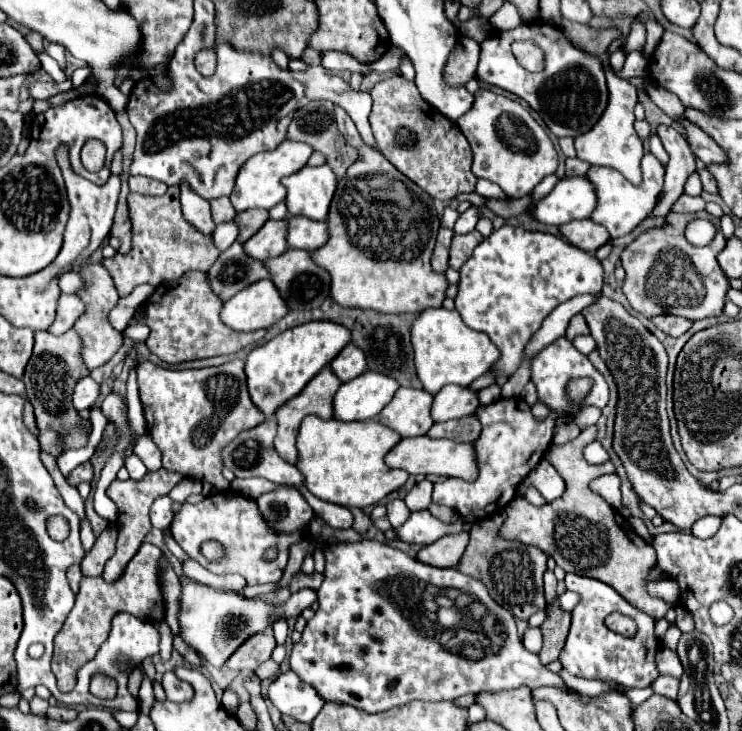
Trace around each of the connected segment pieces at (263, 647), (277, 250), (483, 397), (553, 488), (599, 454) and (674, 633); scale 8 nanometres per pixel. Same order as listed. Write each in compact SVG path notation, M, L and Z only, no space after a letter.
M265 630L253 638L249 638L243 646L235 650L235 654L229 658L229 668L239 672L253 672L261 662L269 660L271 652L275 648L273 630Z
M287 218L279 222L267 220L267 224L255 236L251 236L251 240L243 244L245 254L259 262L265 262L267 258L277 258L287 250L285 234L287 234Z
M494 383L478 391L478 398L481 405L488 405L501 397L501 387Z
M541 460L541 462L529 472L527 480L519 486L519 490L523 492L523 490L525 490L527 486L531 486L531 484L543 494L543 498L545 498L547 502L557 500L557 498L565 492L565 482L559 480L559 472L557 472L547 460Z
M597 440L585 446L583 456L585 456L585 458L587 458L587 462L591 462L591 464L603 464L603 462L607 462L607 460L609 460L607 452L603 450L603 446L601 446Z
M670 626L663 638L664 646L676 652L681 635L682 632L676 626Z

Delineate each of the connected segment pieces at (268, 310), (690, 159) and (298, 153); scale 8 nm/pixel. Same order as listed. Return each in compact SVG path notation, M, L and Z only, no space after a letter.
M259 280L229 298L221 308L221 322L237 332L271 328L287 314L287 306L273 282Z
M659 124L655 134L661 138L661 142L665 146L665 150L669 152L671 160L665 168L664 185L662 193L659 194L659 202L657 202L655 210L651 212L653 218L667 216L671 206L683 194L683 186L685 186L689 174L695 172L695 156L691 154L685 138L673 126Z
M283 140L279 144L277 150L273 152L261 152L251 156L239 170L237 180L235 180L235 188L231 192L231 204L237 212L243 210L251 210L251 208L263 208L263 210L271 210L277 202L285 200L285 188L281 186L281 178L295 174L297 170L301 170L309 156L313 154L313 148L305 142L293 142L293 140Z

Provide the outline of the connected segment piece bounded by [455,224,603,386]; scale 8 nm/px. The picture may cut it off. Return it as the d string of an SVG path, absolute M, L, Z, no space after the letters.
M509 224L501 226L499 230L493 230L493 234L473 250L471 258L463 264L459 272L461 272L461 280L455 298L455 310L461 314L463 322L469 328L485 332L499 348L501 358L491 370L495 372L495 380L500 386L523 364L527 342L533 338L533 334L541 328L543 320L559 304L567 302L577 294L599 292L603 286L603 264L593 254L587 254L567 244L555 234L533 232L533 230L525 230L523 226L509 226Z

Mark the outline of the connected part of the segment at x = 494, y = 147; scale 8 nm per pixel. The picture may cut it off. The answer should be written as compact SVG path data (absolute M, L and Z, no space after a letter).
M477 90L471 110L459 118L457 126L473 150L473 174L499 184L509 198L529 194L545 176L557 170L557 152L553 142L517 100Z

